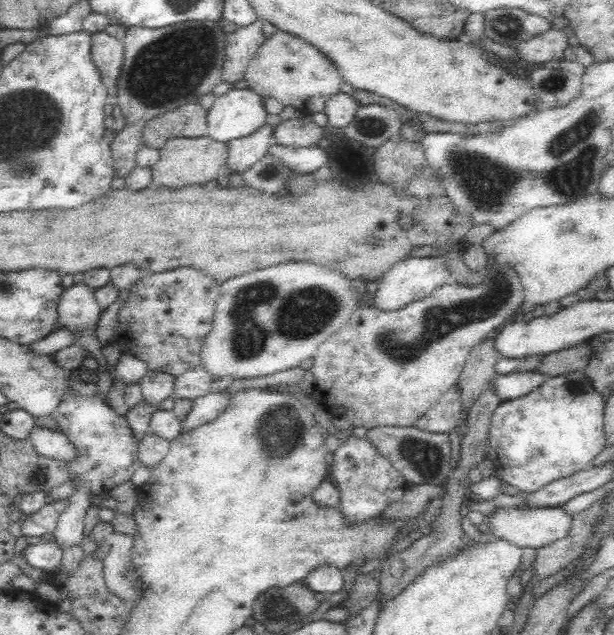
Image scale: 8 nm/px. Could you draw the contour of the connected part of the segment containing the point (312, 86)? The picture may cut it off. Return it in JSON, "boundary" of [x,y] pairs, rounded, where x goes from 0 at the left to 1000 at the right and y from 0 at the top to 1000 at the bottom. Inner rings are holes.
{"boundary":[[[453,46],[423,71],[406,96],[399,126],[420,150],[445,153],[463,167],[482,169],[500,181],[528,176],[531,159],[554,143],[559,129],[554,107],[529,80],[492,58]]]}

